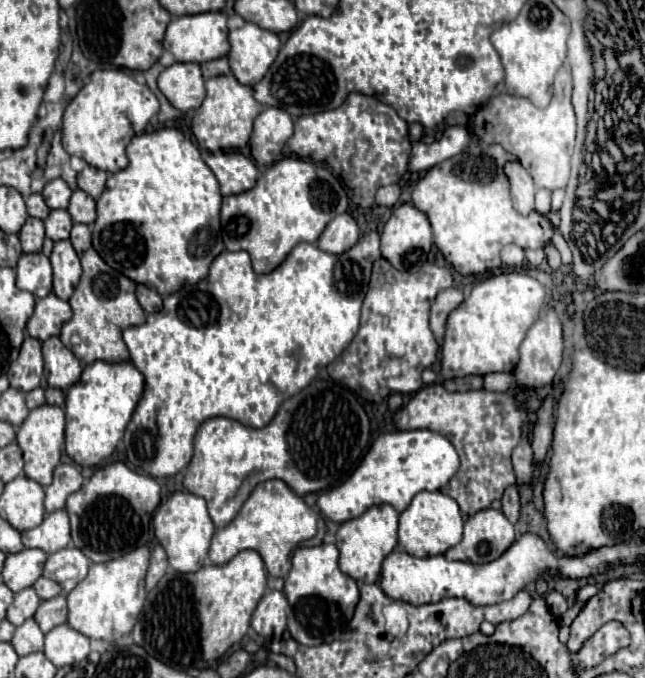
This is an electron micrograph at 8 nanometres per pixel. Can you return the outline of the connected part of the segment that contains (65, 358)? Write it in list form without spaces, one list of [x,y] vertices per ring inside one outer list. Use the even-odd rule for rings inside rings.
[[[58,336],[44,340],[42,352],[44,352],[44,376],[52,388],[68,390],[74,382],[78,382],[82,374],[82,364],[66,346],[62,346]]]

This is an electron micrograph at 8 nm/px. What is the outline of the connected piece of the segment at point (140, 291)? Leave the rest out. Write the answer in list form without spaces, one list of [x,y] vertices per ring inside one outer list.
[[[138,284],[138,288],[136,288],[136,298],[138,298],[140,306],[144,308],[144,312],[148,312],[148,314],[162,310],[162,296],[160,296],[156,290],[148,288],[148,286]]]

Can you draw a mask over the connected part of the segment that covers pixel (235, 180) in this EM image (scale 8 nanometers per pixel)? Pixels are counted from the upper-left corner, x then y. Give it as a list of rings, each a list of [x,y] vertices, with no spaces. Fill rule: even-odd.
[[[242,152],[212,154],[212,156],[208,156],[206,164],[218,178],[220,190],[224,196],[250,190],[258,178],[258,168]]]

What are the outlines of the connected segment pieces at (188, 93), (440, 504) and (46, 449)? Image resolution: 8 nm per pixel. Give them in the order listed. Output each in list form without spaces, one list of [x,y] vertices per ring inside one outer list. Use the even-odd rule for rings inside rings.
[[[176,62],[158,76],[158,88],[178,110],[192,110],[206,98],[200,64]]]
[[[418,492],[410,506],[400,514],[398,550],[408,552],[410,556],[416,558],[444,554],[462,540],[462,526],[464,526],[462,512],[450,496],[442,492]]]
[[[38,406],[34,410],[30,410],[28,418],[24,420],[24,424],[18,428],[18,446],[24,452],[24,472],[28,478],[36,480],[42,486],[48,486],[52,482],[52,472],[54,466],[60,462],[62,456],[62,448],[64,448],[64,410],[58,406]]]

